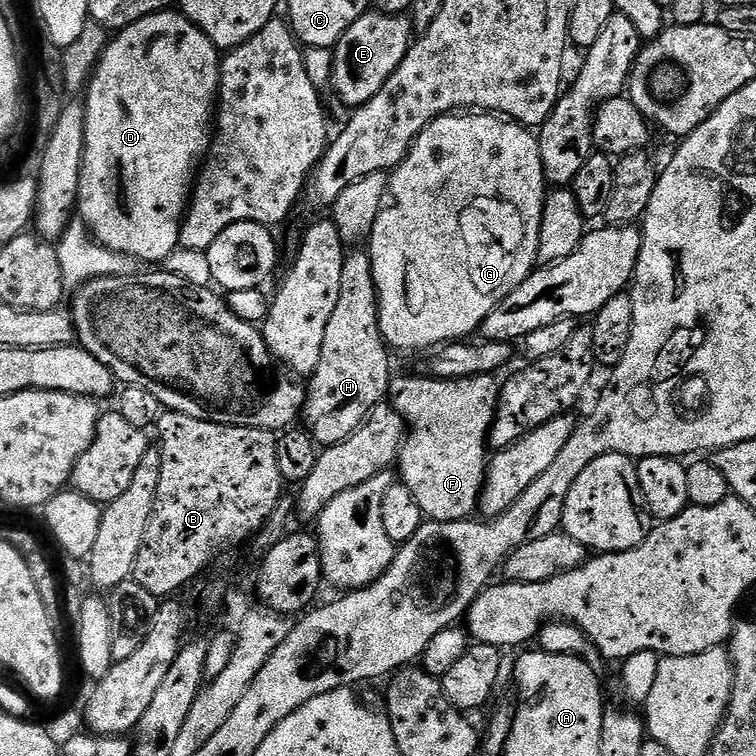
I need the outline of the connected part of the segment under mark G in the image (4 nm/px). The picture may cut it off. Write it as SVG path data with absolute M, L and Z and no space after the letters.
M449 114L440 116L430 126L422 130L422 134L416 136L412 147L408 149L404 161L395 168L390 176L390 203L381 211L380 216L374 222L372 234L370 237L370 255L372 257L372 273L376 283L376 293L380 299L380 332L384 335L384 343L389 349L400 352L424 352L427 348L431 350L439 349L441 346L453 342L463 341L473 332L479 333L480 328L486 322L486 318L498 307L505 298L507 298L515 288L517 288L524 279L534 271L536 264L536 251L540 249L540 227L542 226L542 210L544 209L544 197L546 195L546 181L544 171L542 170L542 160L540 158L540 141L535 131L529 130L523 124L518 124L514 120L509 120L499 114Z

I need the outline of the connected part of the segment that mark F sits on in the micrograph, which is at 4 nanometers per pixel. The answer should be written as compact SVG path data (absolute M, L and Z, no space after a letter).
M425 374L425 376L397 375L388 386L387 399L406 425L406 435L401 443L398 457L398 468L400 466L399 479L408 487L410 494L414 494L418 506L424 511L424 515L429 521L454 522L455 520L466 520L477 511L480 502L480 491L484 485L484 473L488 471L490 463L488 431L492 428L492 420L496 417L496 401L500 398L501 381L496 379L497 377L492 374L486 376L467 376L461 380L438 380L428 374Z

